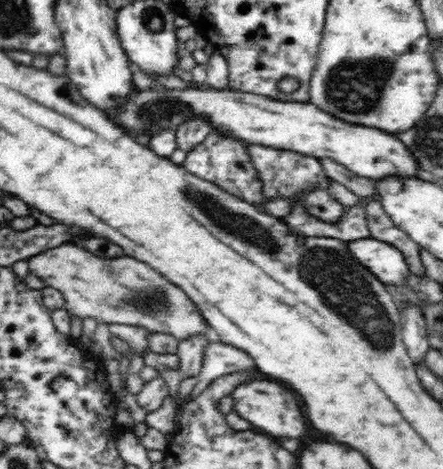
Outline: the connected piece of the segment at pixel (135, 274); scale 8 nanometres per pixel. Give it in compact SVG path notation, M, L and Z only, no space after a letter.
M68 242L62 246L45 250L42 254L32 255L27 261L30 273L40 278L46 287L55 288L62 293L65 308L72 316L82 319L93 318L93 320L110 326L113 323L115 325L143 326L152 333L170 333L178 340L197 334L214 335L205 318L200 316L198 308L184 294L184 290L180 290L178 286L168 282L160 272L152 270L148 264L144 264L136 258L130 258L130 256L101 258L100 255L95 255L92 251L85 250L84 247Z

